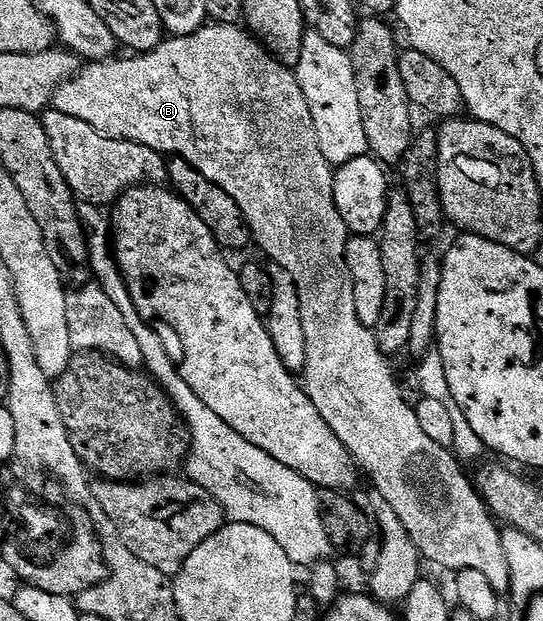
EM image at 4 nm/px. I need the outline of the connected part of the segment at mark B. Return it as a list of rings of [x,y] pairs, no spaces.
[[[217,23],[200,27],[193,35],[179,35],[176,37],[166,38],[153,51],[134,54],[133,59],[117,59],[110,57],[104,61],[91,61],[78,70],[73,78],[69,79],[53,95],[51,104],[52,110],[59,113],[67,113],[67,117],[79,117],[79,121],[87,121],[91,129],[99,129],[99,133],[110,135],[113,139],[126,139],[135,141],[139,145],[147,145],[155,149],[159,154],[166,157],[176,157],[186,159],[207,181],[215,181],[223,193],[231,196],[231,201],[239,205],[243,217],[249,222],[251,239],[254,244],[265,250],[266,260],[280,265],[291,273],[295,281],[295,289],[299,289],[299,305],[301,306],[301,316],[303,317],[303,334],[307,336],[307,365],[303,372],[303,386],[307,397],[311,397],[311,405],[319,409],[319,417],[327,421],[331,433],[343,441],[347,453],[351,453],[353,462],[357,464],[362,472],[369,474],[372,490],[378,491],[395,509],[399,521],[403,521],[403,529],[415,541],[415,545],[420,549],[422,556],[433,563],[438,563],[441,567],[446,567],[450,573],[456,573],[463,569],[475,569],[478,573],[483,573],[487,581],[491,581],[491,589],[499,593],[509,591],[509,582],[511,573],[507,569],[507,553],[503,553],[503,541],[501,540],[502,528],[498,526],[492,515],[489,514],[489,508],[485,505],[474,480],[464,475],[463,464],[452,450],[448,447],[435,445],[427,433],[423,433],[423,428],[419,425],[419,417],[416,410],[409,408],[403,403],[402,394],[400,393],[398,372],[393,372],[390,356],[385,355],[379,349],[375,341],[370,324],[359,321],[359,312],[355,309],[355,289],[353,282],[349,279],[349,270],[345,264],[345,254],[347,253],[347,241],[351,238],[351,233],[335,205],[333,196],[333,172],[334,168],[323,157],[323,149],[319,149],[319,137],[315,133],[315,121],[311,121],[311,109],[307,105],[307,97],[303,97],[303,89],[299,85],[294,68],[285,67],[275,58],[270,51],[266,51],[260,42],[248,30],[240,26],[228,27],[225,23]]]

